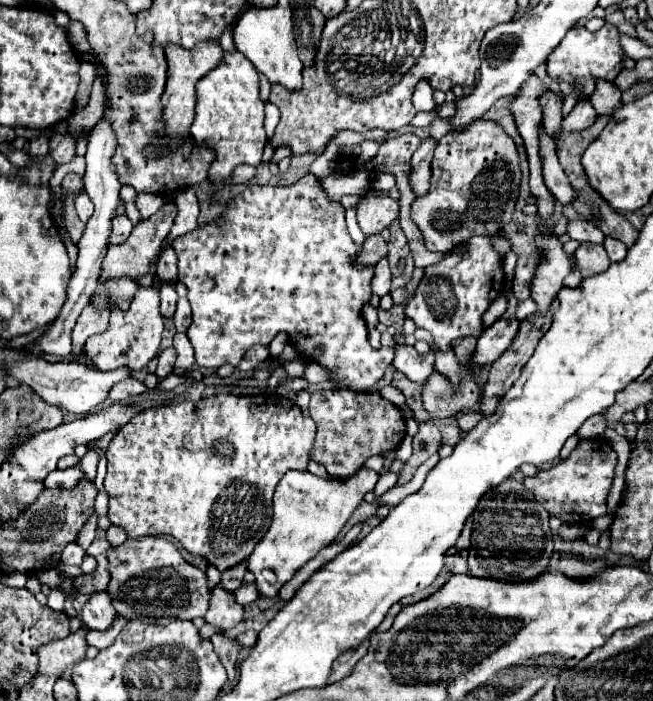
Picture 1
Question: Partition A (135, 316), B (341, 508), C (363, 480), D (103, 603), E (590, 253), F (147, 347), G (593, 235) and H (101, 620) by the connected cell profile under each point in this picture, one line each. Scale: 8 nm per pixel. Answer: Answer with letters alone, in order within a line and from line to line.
A F
B C
D H
E
G

